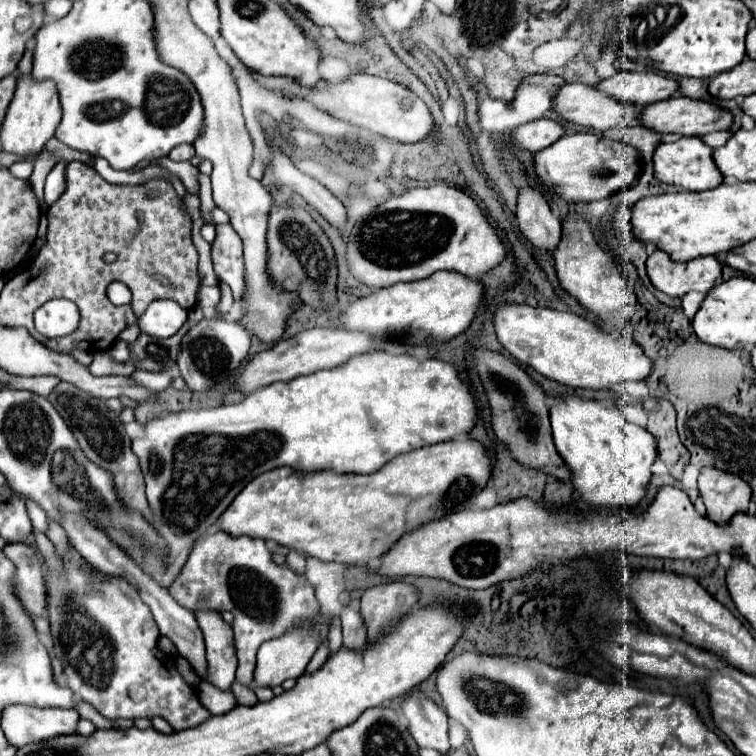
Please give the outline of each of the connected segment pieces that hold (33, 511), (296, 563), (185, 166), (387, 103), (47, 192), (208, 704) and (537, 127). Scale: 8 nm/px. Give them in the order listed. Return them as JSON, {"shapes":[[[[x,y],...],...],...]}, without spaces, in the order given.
{"shapes":[[[[14,491],[14,497],[22,497],[22,499],[26,501],[26,509],[28,509],[28,513],[30,513],[30,521],[32,521],[32,525],[34,525],[38,531],[46,533],[46,523],[48,523],[48,517],[46,517],[44,509],[42,509],[38,503],[34,503],[30,497],[20,495],[20,493],[16,493],[16,491]]],[[[290,549],[290,553],[286,555],[286,563],[294,569],[294,571],[298,571],[298,573],[304,573],[304,565],[306,565],[306,557],[302,555],[302,553],[298,553],[298,551],[294,551],[294,549]]],[[[163,157],[160,159],[159,166],[179,177],[189,193],[199,195],[199,184],[197,180],[199,170],[189,161],[174,162],[168,157]]],[[[250,73],[250,75],[254,81],[258,81],[262,87],[266,87],[270,91],[278,91],[286,97],[306,99],[336,119],[348,121],[356,127],[374,131],[384,137],[392,137],[402,143],[424,141],[424,139],[432,137],[432,133],[438,129],[428,105],[416,93],[412,93],[410,89],[406,89],[394,81],[382,79],[382,77],[352,75],[348,81],[338,83],[338,85],[322,83],[316,89],[304,89],[296,81],[290,81],[288,77],[262,77],[256,73]]],[[[60,159],[60,161],[52,167],[52,171],[48,173],[46,185],[44,185],[44,201],[46,201],[46,207],[50,207],[54,201],[58,201],[58,197],[62,197],[62,193],[66,191],[64,171],[66,171],[66,161]]],[[[202,681],[198,687],[198,697],[202,701],[202,705],[212,713],[212,715],[224,715],[230,709],[236,707],[236,699],[230,691],[220,691],[218,687],[214,687],[212,683]]],[[[538,119],[538,121],[530,121],[530,123],[516,127],[514,139],[516,139],[518,149],[526,149],[526,151],[536,153],[536,151],[550,147],[554,141],[564,137],[564,133],[566,131],[558,121]]]]}

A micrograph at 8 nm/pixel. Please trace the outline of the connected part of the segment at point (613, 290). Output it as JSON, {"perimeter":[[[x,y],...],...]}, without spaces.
{"perimeter":[[[568,213],[562,219],[562,241],[556,249],[552,257],[556,263],[560,285],[588,311],[606,319],[630,301],[630,293],[626,291],[626,281],[620,265],[606,249],[596,243],[594,231],[590,229],[590,223],[584,217],[580,217],[578,213]]]}

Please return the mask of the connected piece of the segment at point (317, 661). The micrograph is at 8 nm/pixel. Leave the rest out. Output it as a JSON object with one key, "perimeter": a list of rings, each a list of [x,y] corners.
{"perimeter":[[[324,639],[322,644],[319,646],[318,650],[313,655],[311,661],[309,662],[305,673],[313,673],[320,669],[320,667],[325,663],[328,658],[328,640]]]}

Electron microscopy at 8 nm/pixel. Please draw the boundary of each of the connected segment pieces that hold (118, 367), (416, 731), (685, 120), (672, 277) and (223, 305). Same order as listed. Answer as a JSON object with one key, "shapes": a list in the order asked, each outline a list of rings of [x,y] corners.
{"shapes":[[[[102,351],[94,355],[94,361],[90,363],[88,369],[92,375],[128,375],[130,377],[136,371],[136,365],[132,365],[132,361],[118,363],[110,357],[108,351]]],[[[422,693],[410,695],[402,703],[402,713],[408,719],[410,733],[420,749],[430,747],[446,755],[450,751],[448,743],[448,717]]],[[[678,97],[678,99],[664,99],[654,105],[648,105],[640,115],[640,125],[650,127],[660,133],[676,133],[676,135],[688,135],[688,137],[702,137],[712,131],[730,129],[732,127],[732,115],[728,109],[702,101],[702,99],[690,99],[690,97]]],[[[654,249],[646,261],[646,269],[648,269],[648,277],[652,281],[652,285],[660,291],[664,291],[670,297],[684,297],[690,291],[704,291],[708,293],[716,279],[722,277],[722,265],[716,257],[702,257],[698,261],[688,261],[686,265],[682,265],[680,261],[670,261],[668,253],[662,253],[660,249]]],[[[224,285],[224,287],[222,287],[222,299],[220,299],[218,307],[216,307],[216,313],[218,313],[218,315],[224,315],[224,313],[228,313],[228,311],[230,311],[230,307],[232,307],[232,303],[234,303],[234,299],[232,299],[232,293],[230,293],[228,285]]]]}

